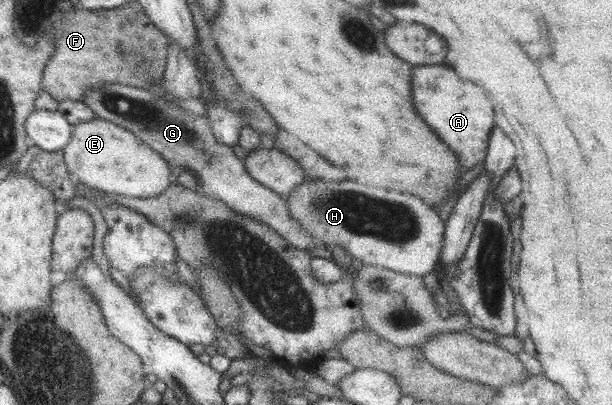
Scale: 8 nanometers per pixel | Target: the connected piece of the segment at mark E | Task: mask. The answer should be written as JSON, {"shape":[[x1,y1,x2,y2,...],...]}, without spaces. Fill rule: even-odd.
{"shape":[[97,117,71,125,70,139,63,145,67,173,89,189,121,196,143,198,165,190,171,167,132,132]]}

